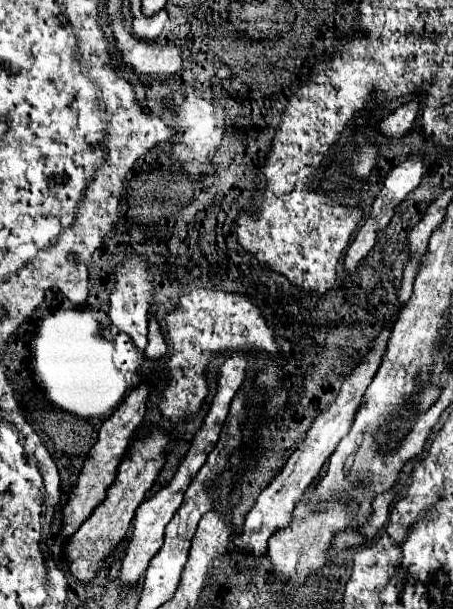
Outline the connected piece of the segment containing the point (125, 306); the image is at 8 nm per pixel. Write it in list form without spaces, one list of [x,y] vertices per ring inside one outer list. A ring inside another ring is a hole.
[[[130,258],[126,266],[118,266],[116,270],[116,286],[110,296],[110,320],[122,332],[126,332],[134,344],[144,350],[148,344],[148,308],[152,302],[152,282],[148,280],[148,268],[144,258]]]

